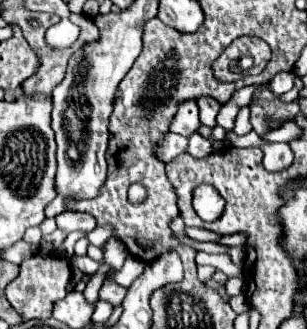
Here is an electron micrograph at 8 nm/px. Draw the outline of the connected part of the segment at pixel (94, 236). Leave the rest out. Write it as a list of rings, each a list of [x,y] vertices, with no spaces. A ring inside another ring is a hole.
[[[96,226],[96,228],[88,234],[88,240],[90,240],[94,246],[102,248],[102,246],[106,244],[106,240],[112,238],[112,234],[114,234],[112,226]]]

